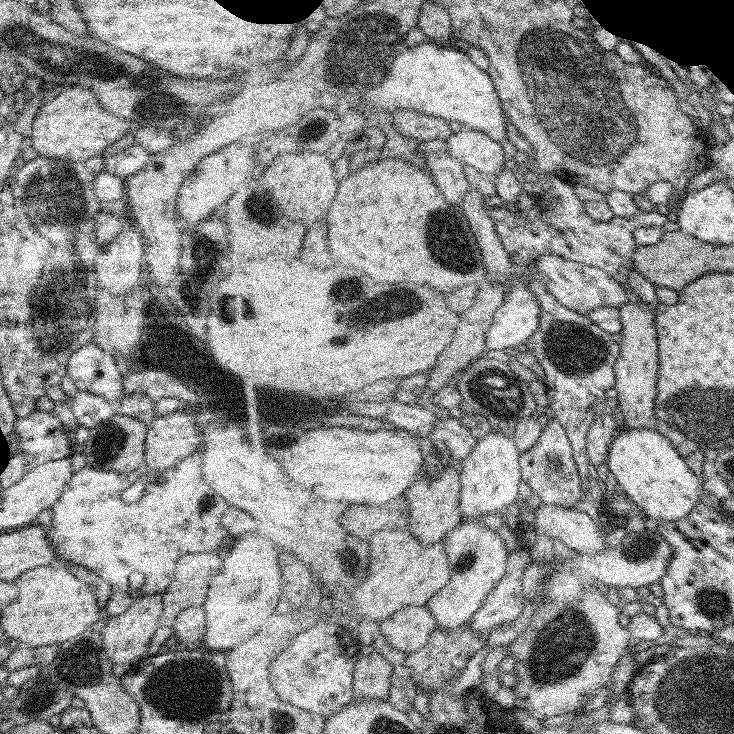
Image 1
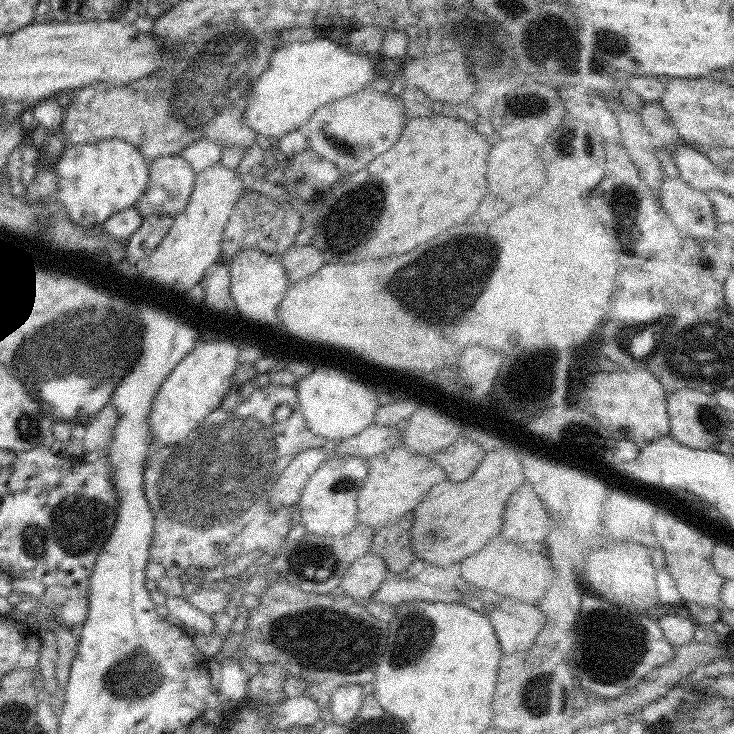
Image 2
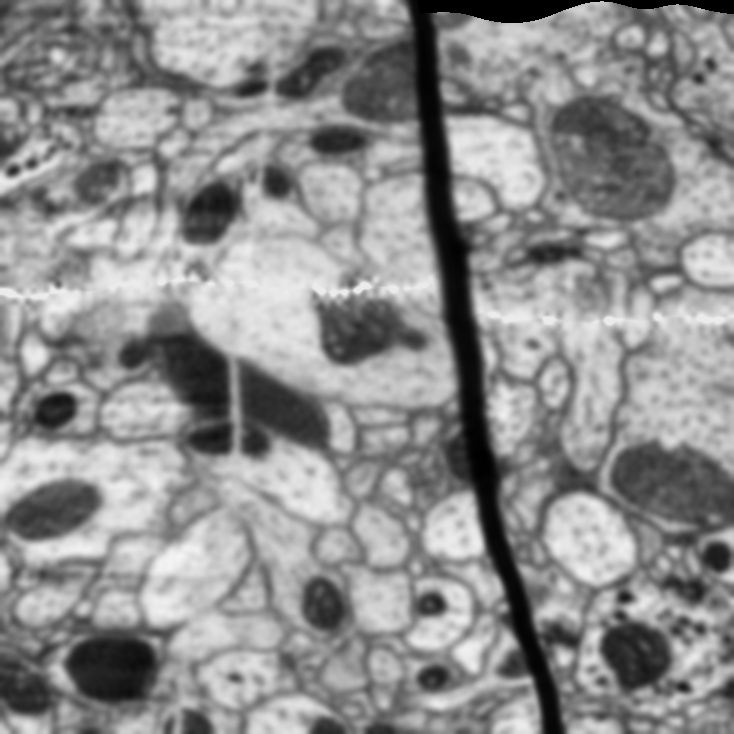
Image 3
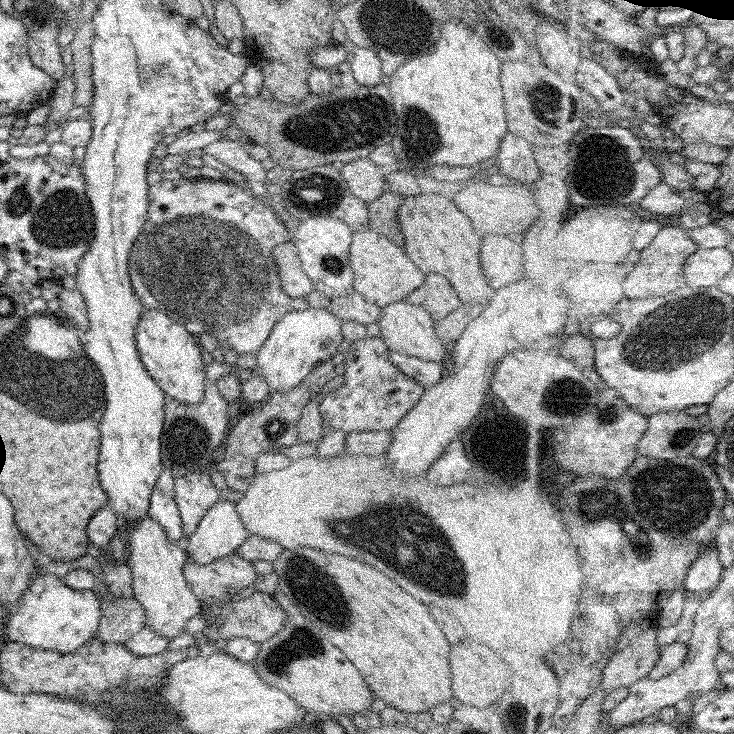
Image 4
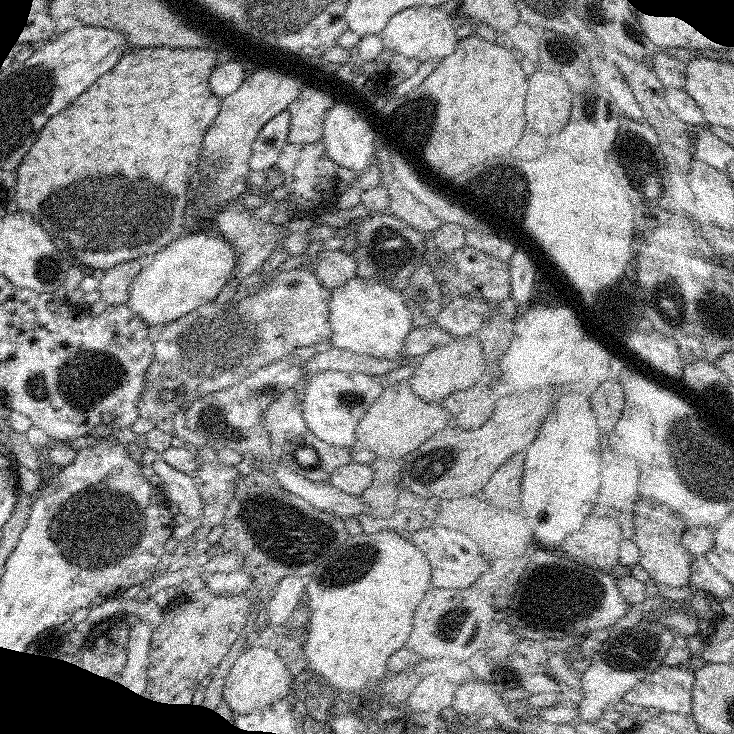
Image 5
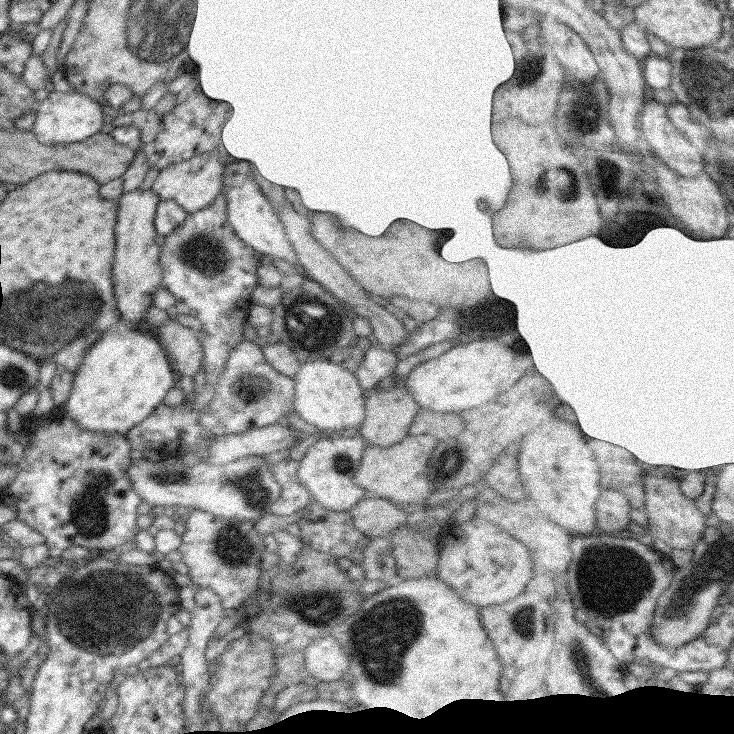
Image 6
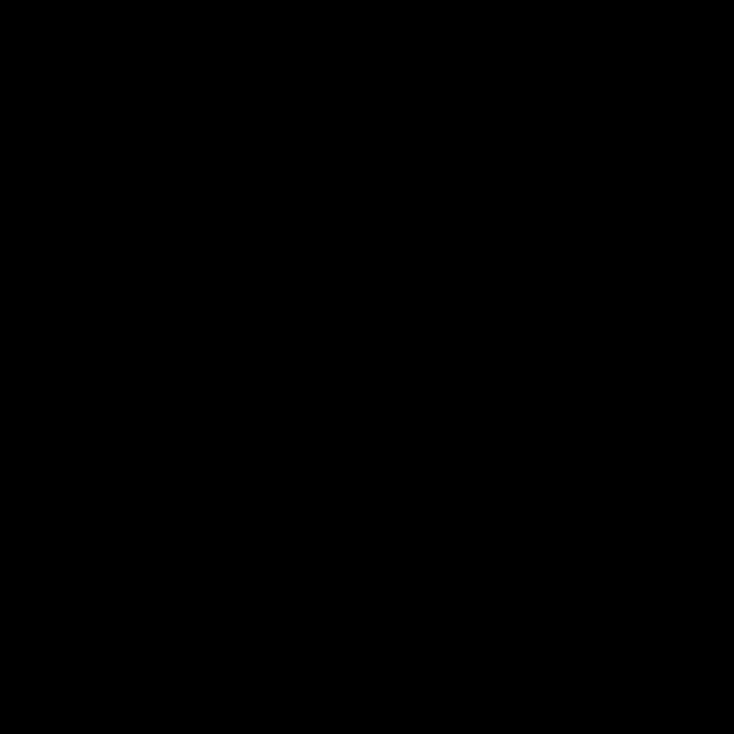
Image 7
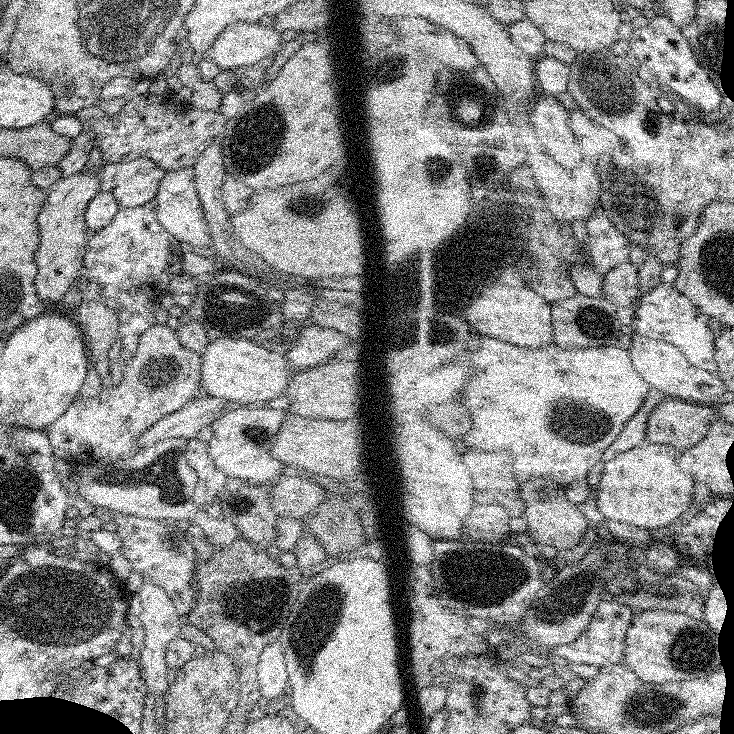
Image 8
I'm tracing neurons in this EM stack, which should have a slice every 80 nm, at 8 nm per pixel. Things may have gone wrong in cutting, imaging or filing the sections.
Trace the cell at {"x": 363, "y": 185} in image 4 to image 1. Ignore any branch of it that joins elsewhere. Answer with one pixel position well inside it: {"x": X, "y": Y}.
{"x": 409, "y": 630}

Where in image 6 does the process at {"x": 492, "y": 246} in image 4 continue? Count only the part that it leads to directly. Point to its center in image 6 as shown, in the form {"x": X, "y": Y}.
{"x": 504, "y": 476}

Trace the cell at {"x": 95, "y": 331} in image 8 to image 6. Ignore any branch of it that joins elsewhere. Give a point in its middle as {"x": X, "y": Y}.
{"x": 183, "y": 345}

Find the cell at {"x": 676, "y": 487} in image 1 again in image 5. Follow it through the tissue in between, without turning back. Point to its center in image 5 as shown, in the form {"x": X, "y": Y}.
{"x": 188, "y": 273}

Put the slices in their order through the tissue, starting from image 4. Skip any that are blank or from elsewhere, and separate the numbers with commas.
4, 2, 5, 3, 8, 6, 1

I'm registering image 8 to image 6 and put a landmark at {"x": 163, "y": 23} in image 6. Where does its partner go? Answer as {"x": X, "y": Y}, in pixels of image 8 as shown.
{"x": 120, "y": 25}

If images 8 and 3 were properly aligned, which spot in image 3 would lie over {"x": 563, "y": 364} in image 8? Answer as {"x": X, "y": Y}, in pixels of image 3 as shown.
{"x": 76, "y": 458}

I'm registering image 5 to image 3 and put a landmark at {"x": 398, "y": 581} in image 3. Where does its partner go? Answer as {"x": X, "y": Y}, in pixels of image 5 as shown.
{"x": 398, "y": 405}

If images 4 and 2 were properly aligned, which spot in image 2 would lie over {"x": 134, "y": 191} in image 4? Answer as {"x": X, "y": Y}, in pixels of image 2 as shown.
{"x": 136, "y": 555}

